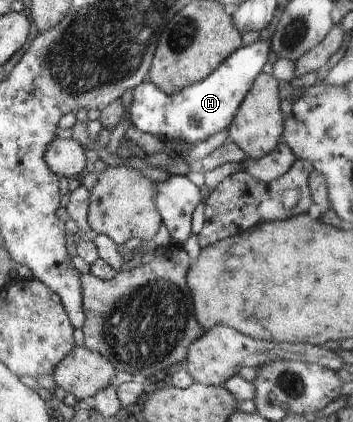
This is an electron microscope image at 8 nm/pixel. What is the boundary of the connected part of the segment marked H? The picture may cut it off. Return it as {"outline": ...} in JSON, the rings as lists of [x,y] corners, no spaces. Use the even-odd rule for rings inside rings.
{"outline":[[[257,40],[236,49],[211,75],[174,94],[166,94],[151,81],[141,84],[133,91],[130,121],[139,131],[155,135],[168,149],[192,147],[215,133],[227,131],[255,78],[268,63],[271,47],[271,41]]]}

